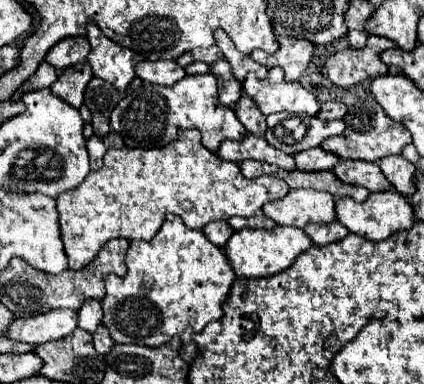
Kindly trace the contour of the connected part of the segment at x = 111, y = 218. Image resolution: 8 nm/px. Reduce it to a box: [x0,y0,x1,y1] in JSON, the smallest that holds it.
[56,128,288,270]

